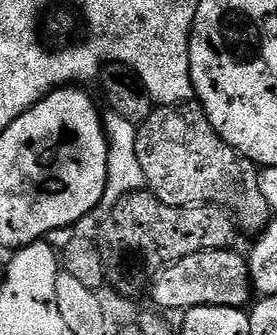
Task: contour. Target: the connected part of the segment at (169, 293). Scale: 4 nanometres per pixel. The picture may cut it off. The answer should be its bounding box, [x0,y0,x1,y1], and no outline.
[151,248,254,312]

